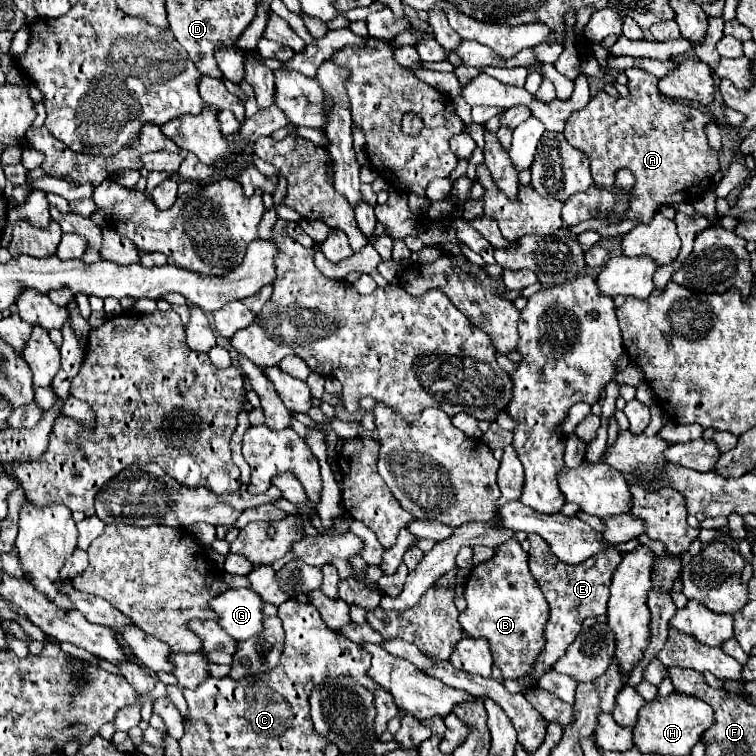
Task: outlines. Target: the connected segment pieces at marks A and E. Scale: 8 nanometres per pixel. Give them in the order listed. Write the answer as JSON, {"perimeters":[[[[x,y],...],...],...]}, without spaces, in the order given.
{"perimeters":[[[[632,67],[632,69],[626,69],[624,73],[628,75],[628,89],[632,99],[614,99],[608,93],[600,91],[596,97],[590,99],[590,103],[582,111],[576,111],[568,117],[564,127],[564,137],[572,147],[580,149],[588,157],[594,183],[600,187],[608,187],[608,189],[612,187],[616,169],[622,169],[622,167],[632,169],[636,177],[636,187],[632,191],[630,209],[626,217],[638,217],[642,223],[648,223],[658,207],[672,205],[678,201],[692,203],[700,199],[706,189],[712,187],[710,177],[718,171],[718,155],[708,145],[706,125],[714,123],[714,117],[710,113],[688,107],[684,103],[664,101],[658,89],[660,79],[646,73],[644,69]]],[[[528,535],[530,541],[530,571],[536,577],[548,605],[550,605],[550,619],[546,623],[546,647],[540,659],[536,661],[536,667],[530,675],[530,683],[536,685],[536,679],[546,673],[556,659],[560,659],[566,651],[566,647],[576,639],[576,635],[582,629],[582,621],[586,617],[598,617],[606,613],[606,601],[608,601],[608,587],[612,583],[612,575],[616,567],[620,565],[622,555],[618,551],[606,551],[604,555],[596,555],[592,559],[586,559],[584,563],[572,567],[570,563],[562,563],[556,557],[550,557],[552,551],[544,543],[540,535]]]]}

